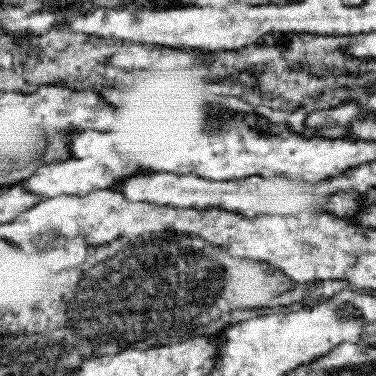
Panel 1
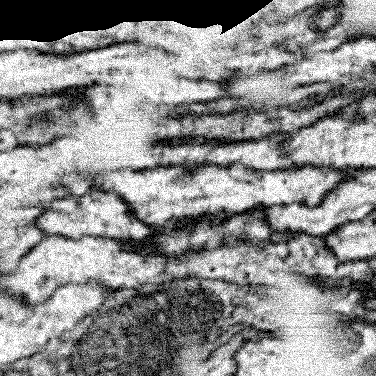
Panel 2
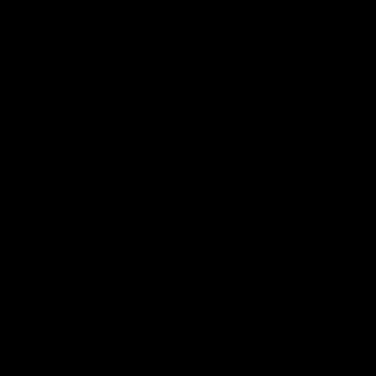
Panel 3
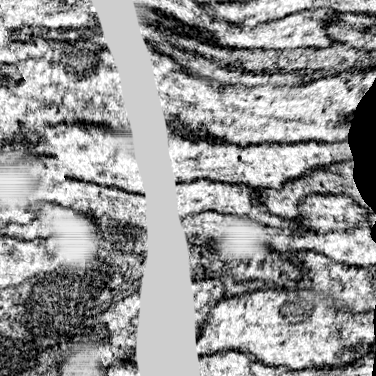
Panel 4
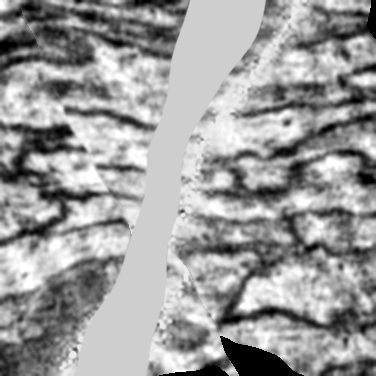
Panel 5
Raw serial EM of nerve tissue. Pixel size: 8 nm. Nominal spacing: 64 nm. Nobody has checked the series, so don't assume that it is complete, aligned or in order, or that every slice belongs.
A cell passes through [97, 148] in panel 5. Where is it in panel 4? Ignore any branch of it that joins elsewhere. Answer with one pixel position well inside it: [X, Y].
[96, 157]

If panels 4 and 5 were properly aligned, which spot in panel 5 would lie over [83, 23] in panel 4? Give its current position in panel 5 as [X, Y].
[54, 8]

